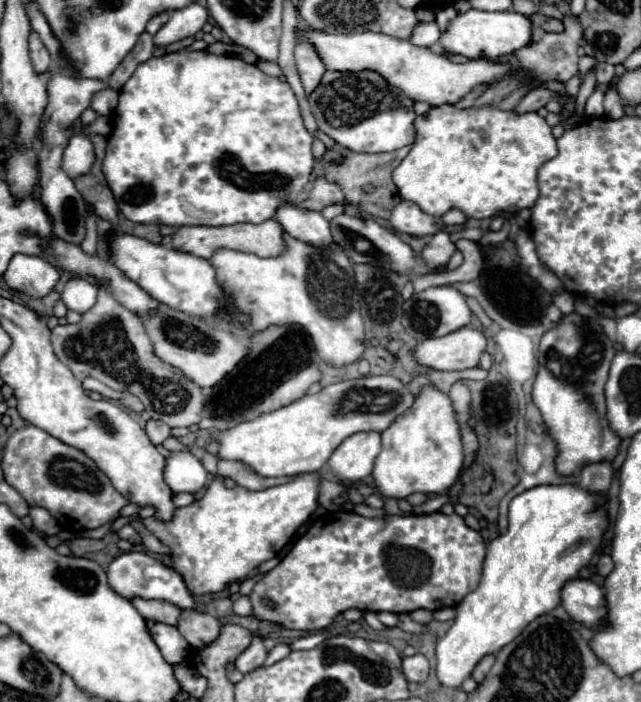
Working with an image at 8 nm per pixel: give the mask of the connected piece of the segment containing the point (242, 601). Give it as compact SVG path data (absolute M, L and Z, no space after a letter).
M239 596L235 602L233 602L233 612L239 614L239 616L251 616L251 602L247 596Z

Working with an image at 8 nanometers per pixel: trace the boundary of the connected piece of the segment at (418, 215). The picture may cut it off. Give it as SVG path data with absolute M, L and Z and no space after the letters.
M401 200L393 208L389 222L397 232L411 236L433 236L445 228L439 216L425 214L417 204L411 204L407 200Z

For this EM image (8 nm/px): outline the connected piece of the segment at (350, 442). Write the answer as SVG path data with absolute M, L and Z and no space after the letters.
M357 432L339 444L329 458L329 468L339 480L363 480L371 474L381 450L381 432Z

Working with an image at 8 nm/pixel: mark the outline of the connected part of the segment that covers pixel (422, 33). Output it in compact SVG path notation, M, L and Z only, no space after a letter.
M435 20L433 22L417 22L413 28L413 34L409 38L411 44L427 46L427 48L435 46L437 40L439 40L439 26Z

